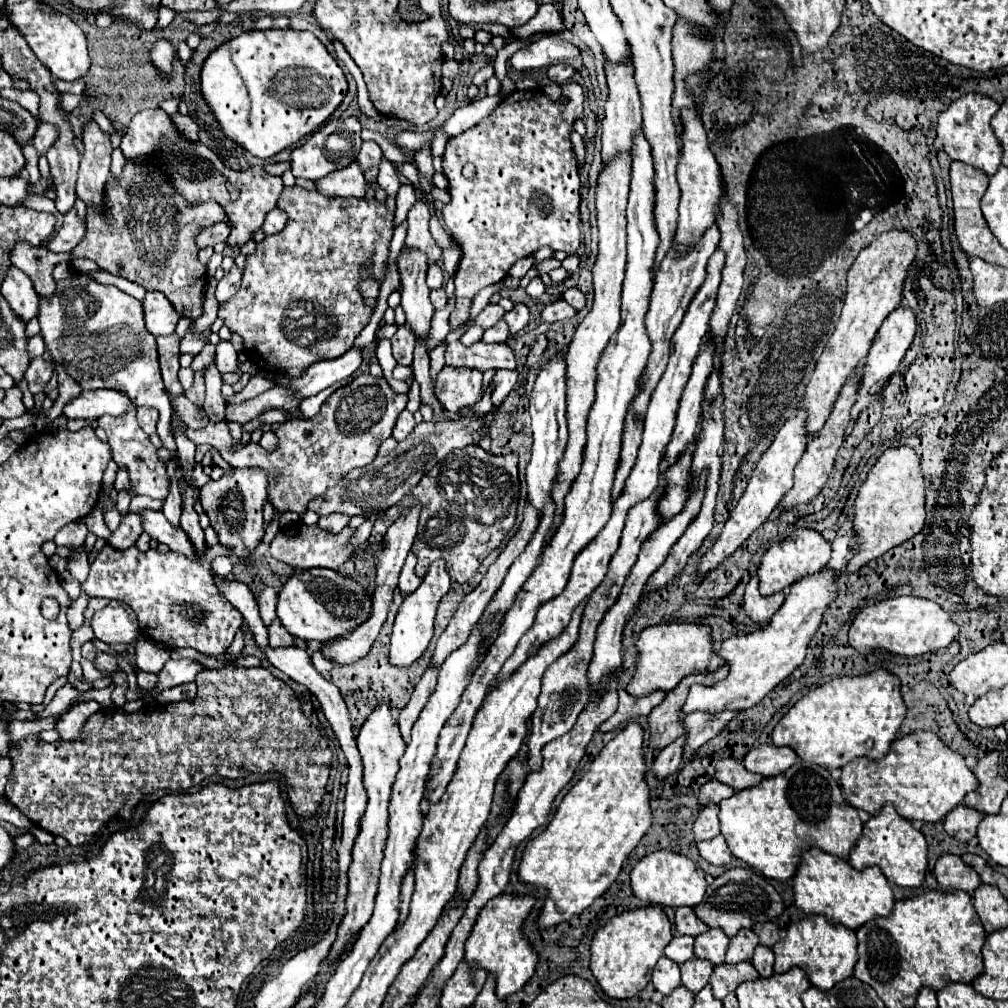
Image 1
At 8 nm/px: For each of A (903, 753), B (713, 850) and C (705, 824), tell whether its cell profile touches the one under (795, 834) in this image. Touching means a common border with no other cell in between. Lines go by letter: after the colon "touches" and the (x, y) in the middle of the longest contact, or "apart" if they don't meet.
A: touches (846, 798)
B: touches (727, 845)
C: touches (718, 820)

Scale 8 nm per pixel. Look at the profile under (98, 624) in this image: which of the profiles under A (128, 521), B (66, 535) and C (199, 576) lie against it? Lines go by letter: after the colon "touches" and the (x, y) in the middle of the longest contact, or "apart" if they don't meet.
A: apart
B: apart
C: touches (131, 609)

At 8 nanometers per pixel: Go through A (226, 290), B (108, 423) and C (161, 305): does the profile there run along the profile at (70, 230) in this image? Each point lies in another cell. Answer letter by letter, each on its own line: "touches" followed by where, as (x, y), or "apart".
A: apart
B: apart
C: apart

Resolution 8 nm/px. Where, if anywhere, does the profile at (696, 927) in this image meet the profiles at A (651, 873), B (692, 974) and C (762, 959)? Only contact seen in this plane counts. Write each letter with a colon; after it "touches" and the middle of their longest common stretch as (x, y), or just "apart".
A: touches (684, 905)
B: apart
C: apart

